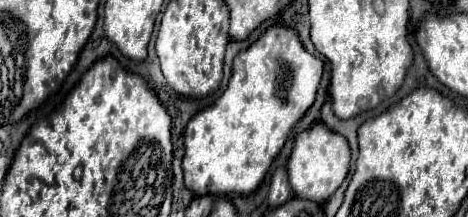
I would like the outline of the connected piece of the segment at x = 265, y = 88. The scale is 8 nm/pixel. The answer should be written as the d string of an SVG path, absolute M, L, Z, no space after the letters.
M271 25L233 61L233 75L223 95L193 115L185 127L185 185L195 195L249 195L267 175L293 125L313 105L323 63L309 55L299 33Z

